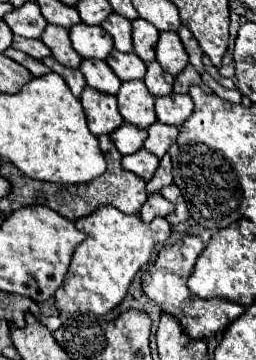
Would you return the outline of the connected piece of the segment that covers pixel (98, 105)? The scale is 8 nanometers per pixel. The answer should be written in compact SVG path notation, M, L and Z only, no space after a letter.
M86 87L82 91L80 101L82 101L92 135L96 135L96 137L110 135L112 131L116 131L116 127L120 127L124 123L114 95L104 95L92 87Z

